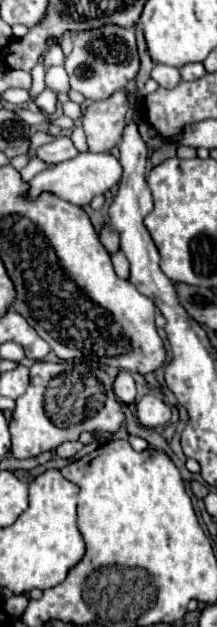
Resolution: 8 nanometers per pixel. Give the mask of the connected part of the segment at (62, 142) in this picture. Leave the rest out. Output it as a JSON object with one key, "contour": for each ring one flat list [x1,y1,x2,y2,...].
{"contour":[[56,137,52,143,36,149,36,157,44,163,62,163,66,159,72,159,74,155,78,155,78,151,72,145,70,137]]}

